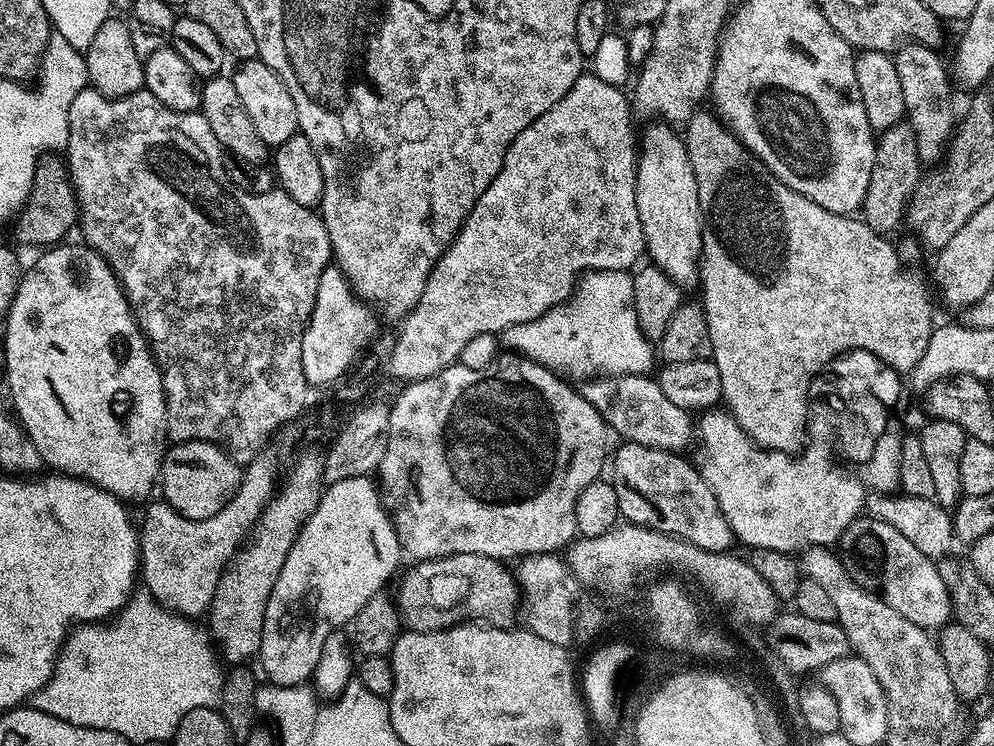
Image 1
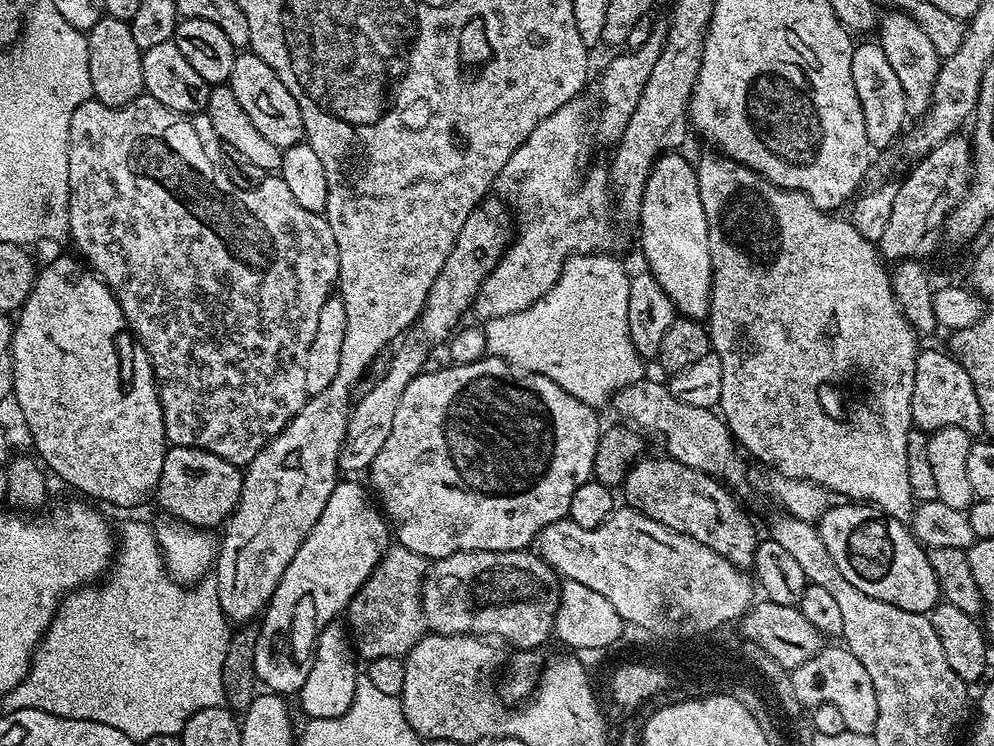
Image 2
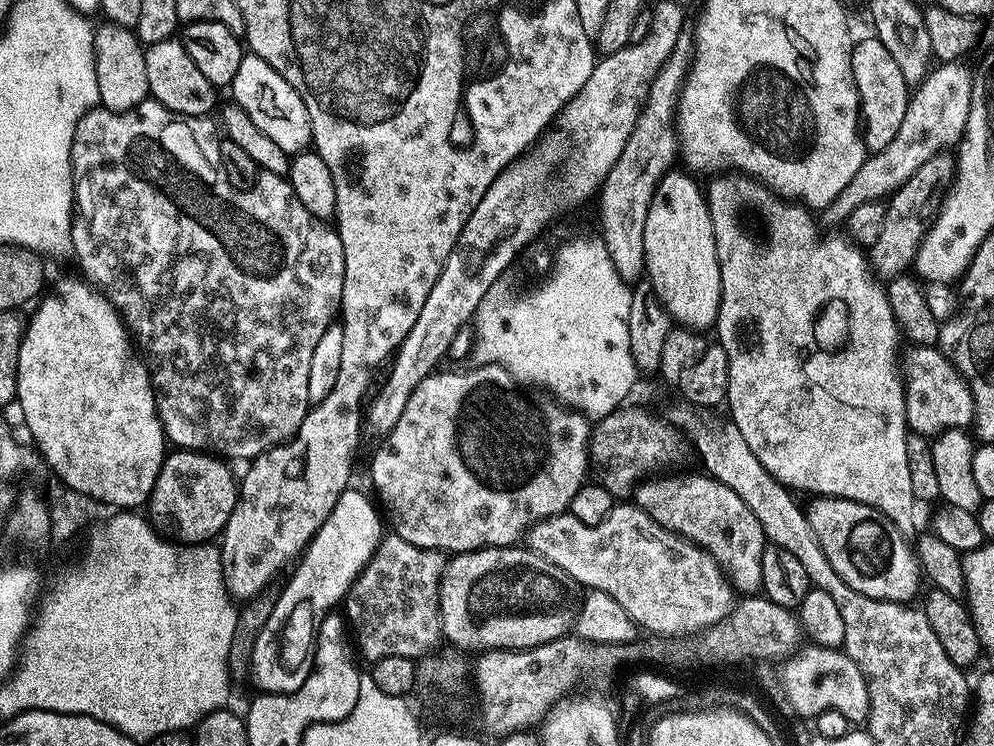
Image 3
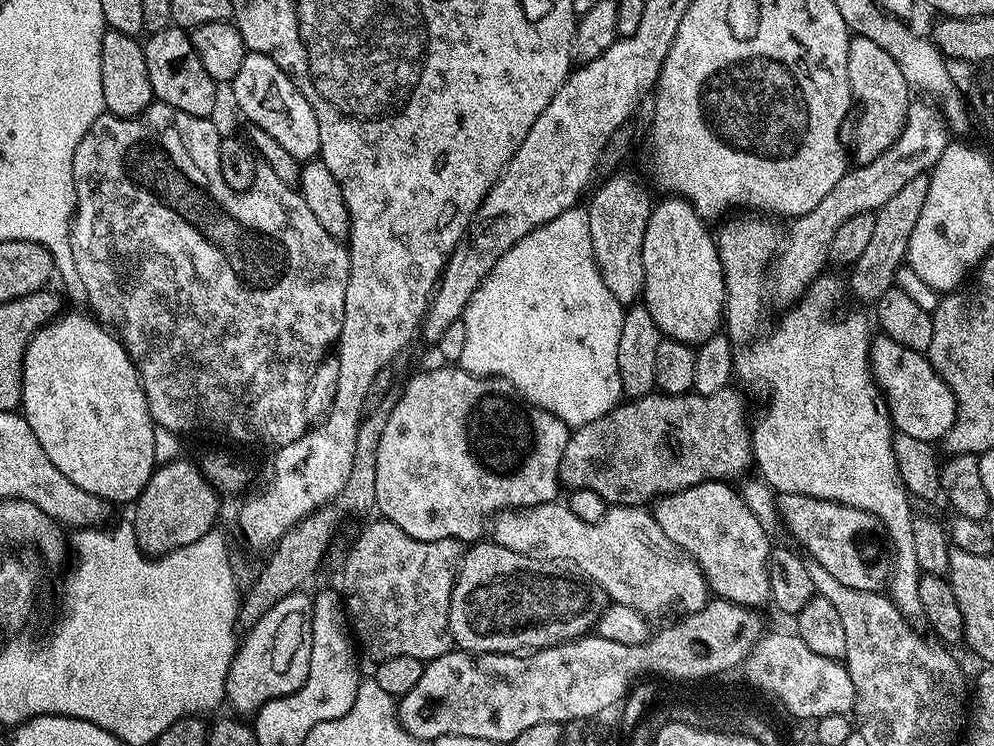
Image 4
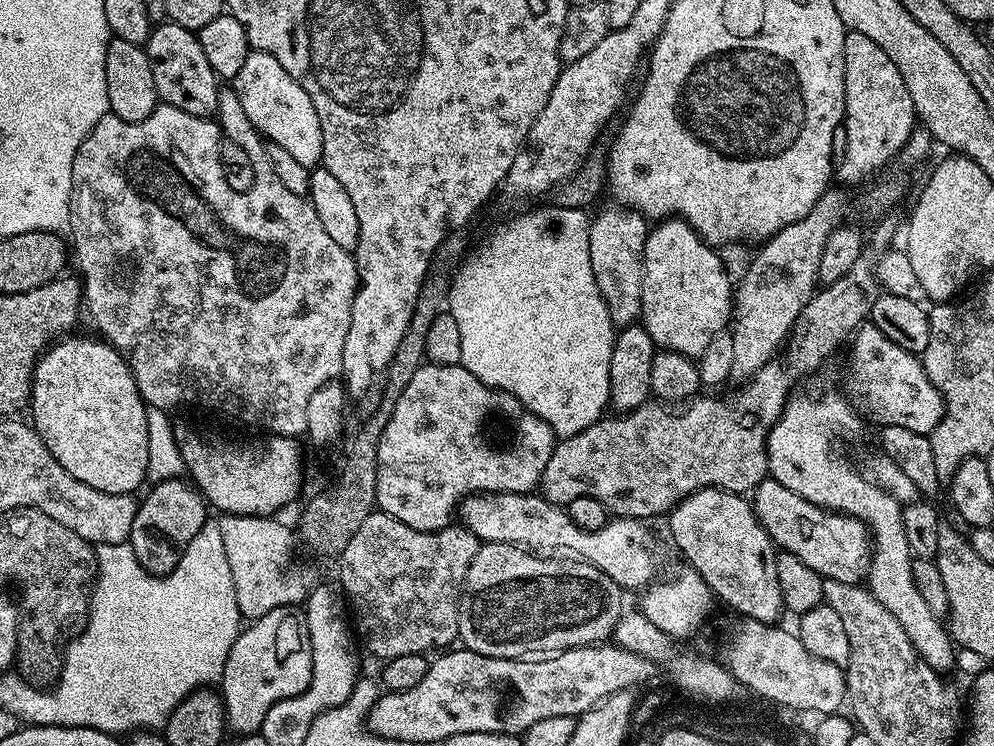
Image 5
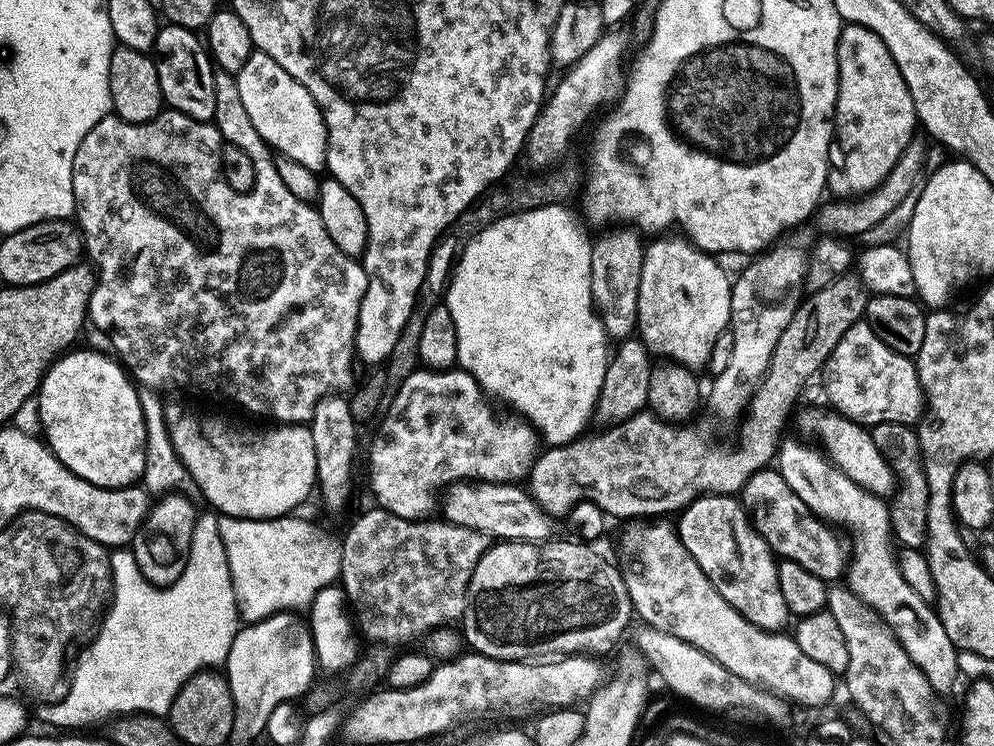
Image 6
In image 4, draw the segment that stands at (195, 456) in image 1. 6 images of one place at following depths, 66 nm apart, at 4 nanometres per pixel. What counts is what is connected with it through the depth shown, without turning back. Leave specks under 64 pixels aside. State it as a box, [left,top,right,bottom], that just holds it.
[131,458,221,558]

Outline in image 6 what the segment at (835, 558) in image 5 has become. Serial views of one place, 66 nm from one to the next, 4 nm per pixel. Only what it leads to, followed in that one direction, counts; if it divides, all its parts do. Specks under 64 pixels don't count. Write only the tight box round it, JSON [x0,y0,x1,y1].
[742,467,846,582]

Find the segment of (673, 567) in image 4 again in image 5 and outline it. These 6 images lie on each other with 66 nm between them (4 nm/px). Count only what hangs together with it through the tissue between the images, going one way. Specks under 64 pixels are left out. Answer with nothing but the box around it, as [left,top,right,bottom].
[458,492,656,590]

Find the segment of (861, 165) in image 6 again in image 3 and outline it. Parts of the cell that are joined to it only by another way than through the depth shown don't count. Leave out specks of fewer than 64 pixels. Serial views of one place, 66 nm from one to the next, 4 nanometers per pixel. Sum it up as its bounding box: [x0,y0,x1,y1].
[852,38,910,153]

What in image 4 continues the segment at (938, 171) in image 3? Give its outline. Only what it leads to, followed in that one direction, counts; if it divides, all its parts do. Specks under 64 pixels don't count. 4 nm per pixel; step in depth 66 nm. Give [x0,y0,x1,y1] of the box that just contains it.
[852,176,928,302]

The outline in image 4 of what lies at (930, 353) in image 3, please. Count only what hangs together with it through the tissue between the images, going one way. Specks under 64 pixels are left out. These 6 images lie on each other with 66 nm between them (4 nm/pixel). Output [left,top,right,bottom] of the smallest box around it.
[868,334,956,442]

